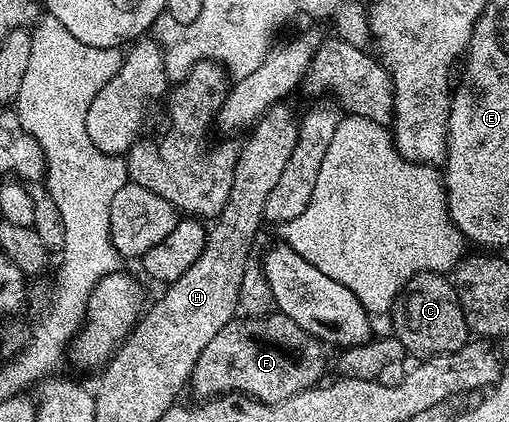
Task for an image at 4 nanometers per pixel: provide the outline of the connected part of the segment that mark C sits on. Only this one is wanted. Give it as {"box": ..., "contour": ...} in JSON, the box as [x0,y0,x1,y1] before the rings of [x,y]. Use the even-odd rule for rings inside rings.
{"box":[392,273,472,359],"contour":[[[418,273],[404,290],[404,299],[395,301],[392,310],[394,317],[393,336],[399,337],[407,354],[414,359],[435,357],[441,353],[455,353],[472,334],[464,319],[460,299],[454,290],[454,282],[449,276],[440,273]]]}

